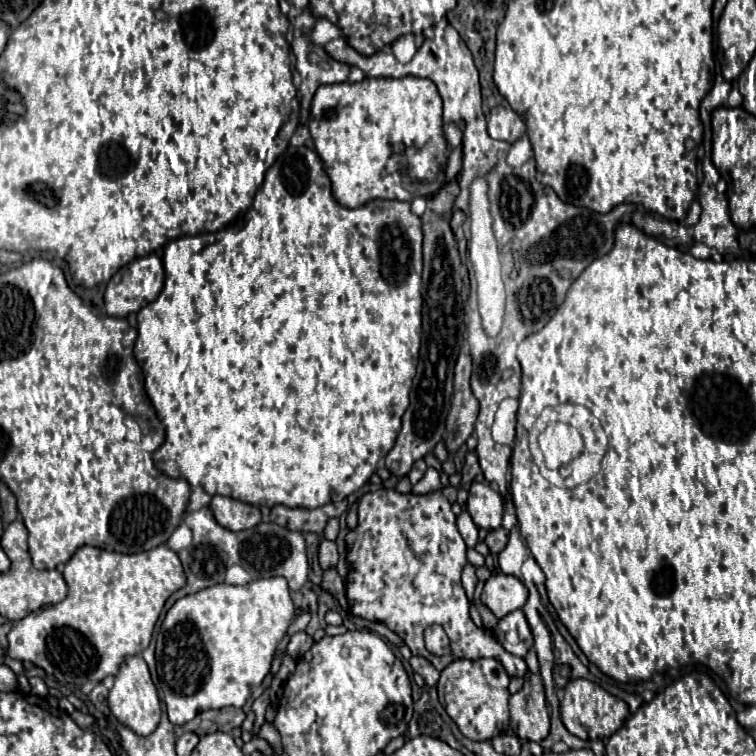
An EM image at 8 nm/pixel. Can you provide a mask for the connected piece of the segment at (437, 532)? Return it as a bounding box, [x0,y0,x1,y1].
[346,489,528,677]

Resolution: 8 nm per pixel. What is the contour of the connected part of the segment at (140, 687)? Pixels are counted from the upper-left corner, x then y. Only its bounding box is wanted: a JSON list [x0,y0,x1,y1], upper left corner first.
[108,655,160,737]

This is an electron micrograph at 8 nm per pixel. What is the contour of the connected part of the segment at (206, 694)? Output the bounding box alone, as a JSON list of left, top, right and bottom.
[156,574,294,725]

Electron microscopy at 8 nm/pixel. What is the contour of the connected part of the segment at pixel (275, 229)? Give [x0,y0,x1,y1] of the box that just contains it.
[134,147,422,509]

